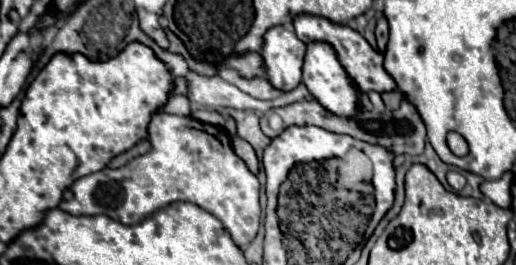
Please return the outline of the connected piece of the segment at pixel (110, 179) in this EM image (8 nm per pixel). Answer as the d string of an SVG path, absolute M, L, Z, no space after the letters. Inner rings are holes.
M160 112L150 122L148 138L152 142L148 154L134 158L124 168L104 168L78 178L72 184L74 198L60 202L58 208L74 216L104 214L132 226L172 202L192 202L216 216L238 248L248 246L258 234L260 184L244 160L234 154L228 134L222 128L198 124L190 116Z

